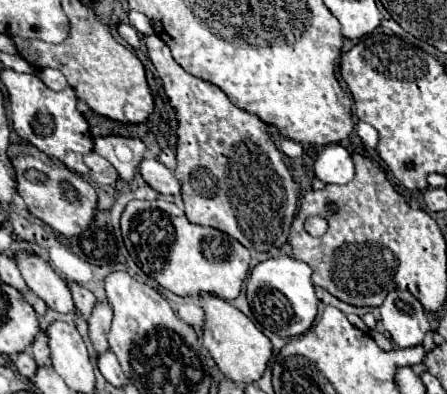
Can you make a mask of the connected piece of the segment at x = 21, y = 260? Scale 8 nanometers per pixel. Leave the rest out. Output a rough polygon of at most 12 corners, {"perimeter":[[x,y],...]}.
{"perimeter":[[36,254],[16,264],[28,288],[62,314],[76,312],[68,284]]}

